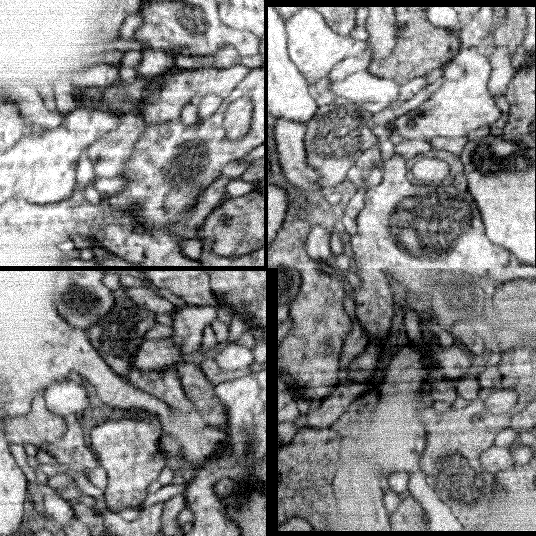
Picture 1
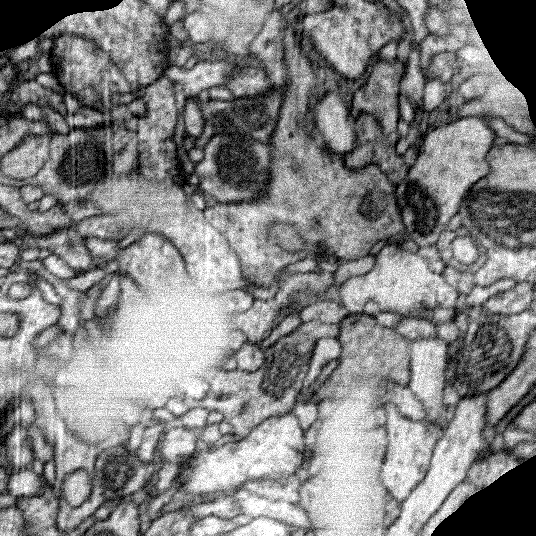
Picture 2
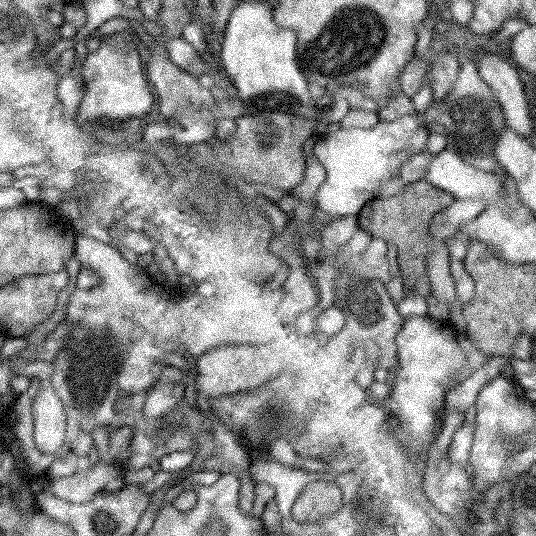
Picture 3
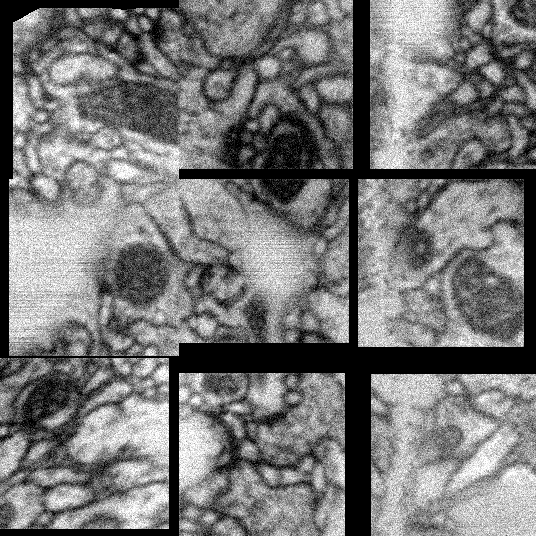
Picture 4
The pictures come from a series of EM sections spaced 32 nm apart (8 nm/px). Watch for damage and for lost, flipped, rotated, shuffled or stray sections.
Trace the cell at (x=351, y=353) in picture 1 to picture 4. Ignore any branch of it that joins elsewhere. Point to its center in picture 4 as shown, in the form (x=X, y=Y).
(x=60, y=498)

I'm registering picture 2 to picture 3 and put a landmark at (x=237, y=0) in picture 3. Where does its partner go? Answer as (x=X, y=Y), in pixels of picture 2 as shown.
(x=484, y=116)

